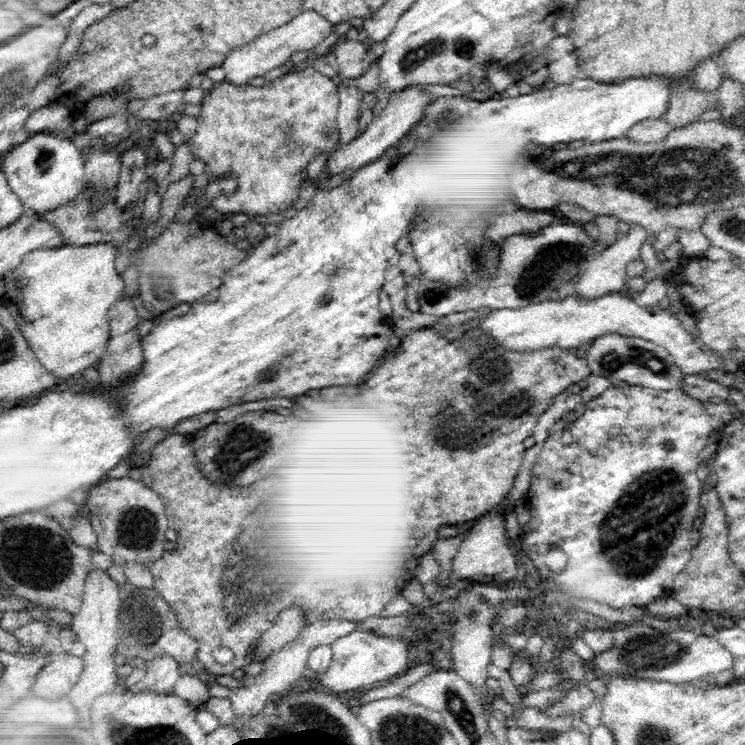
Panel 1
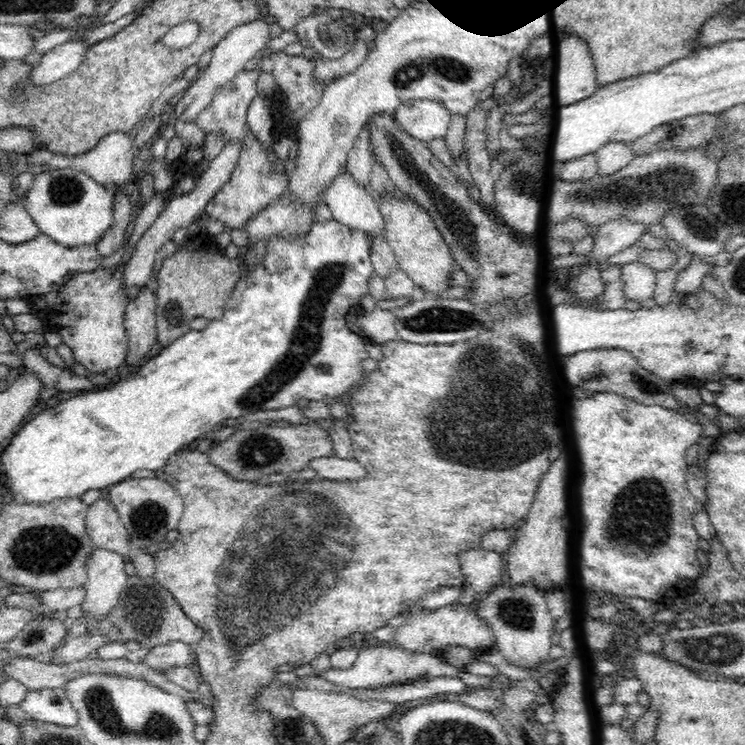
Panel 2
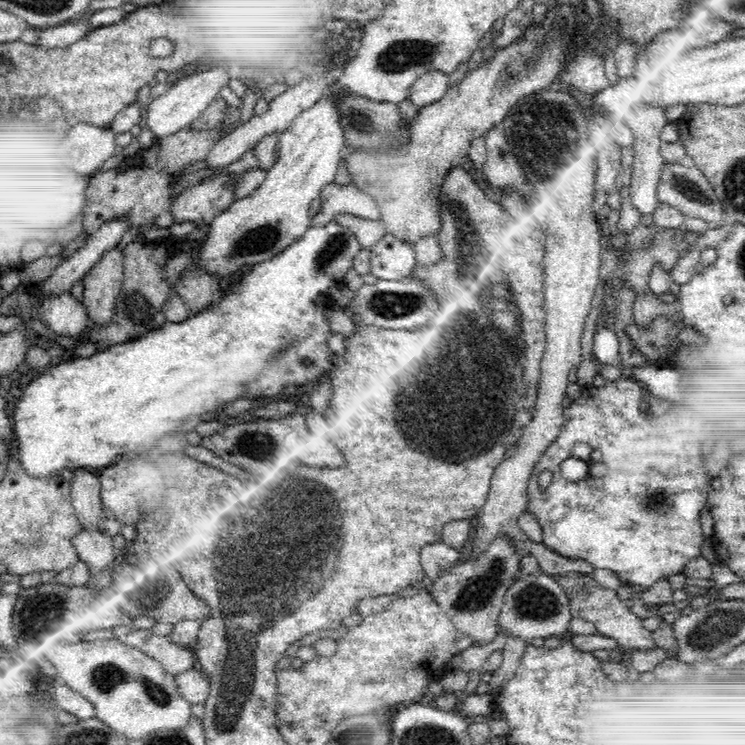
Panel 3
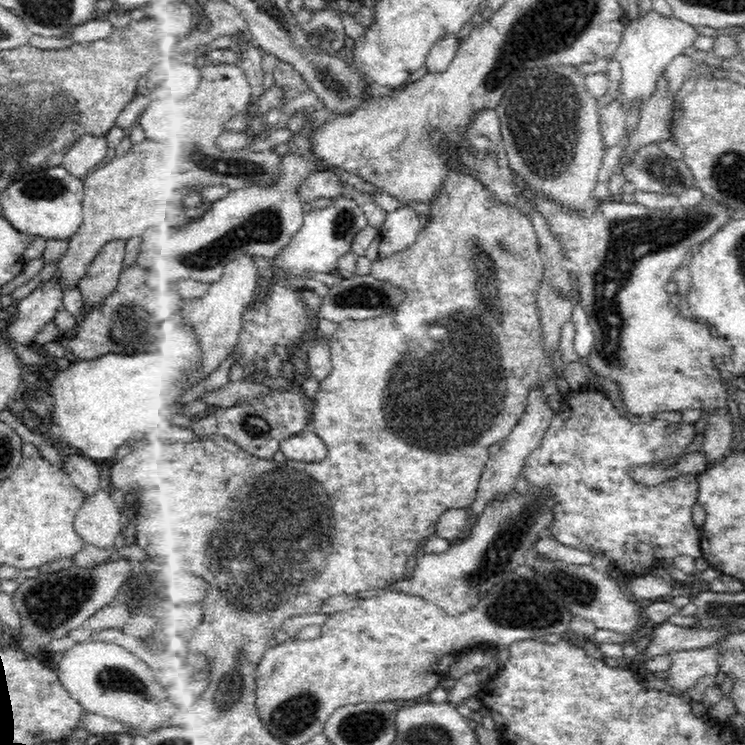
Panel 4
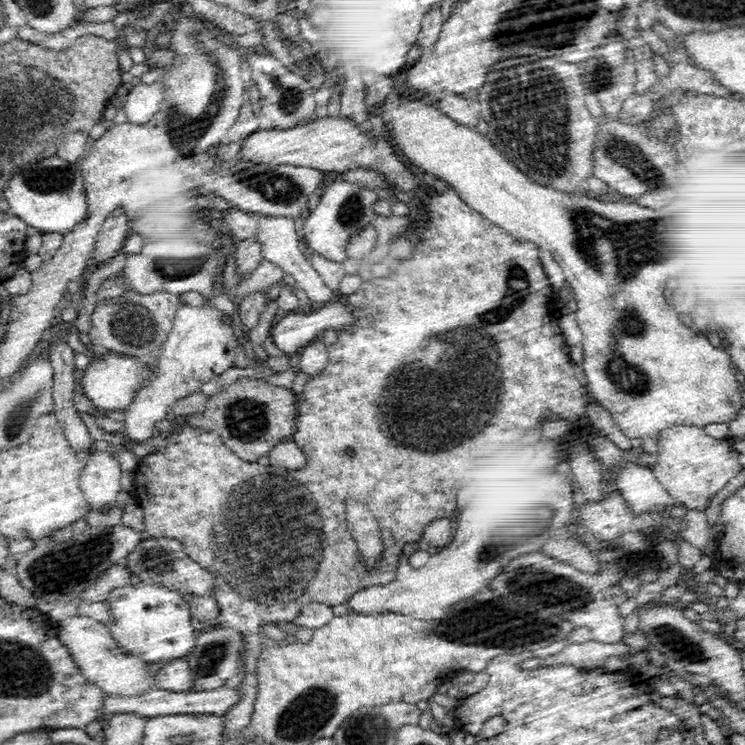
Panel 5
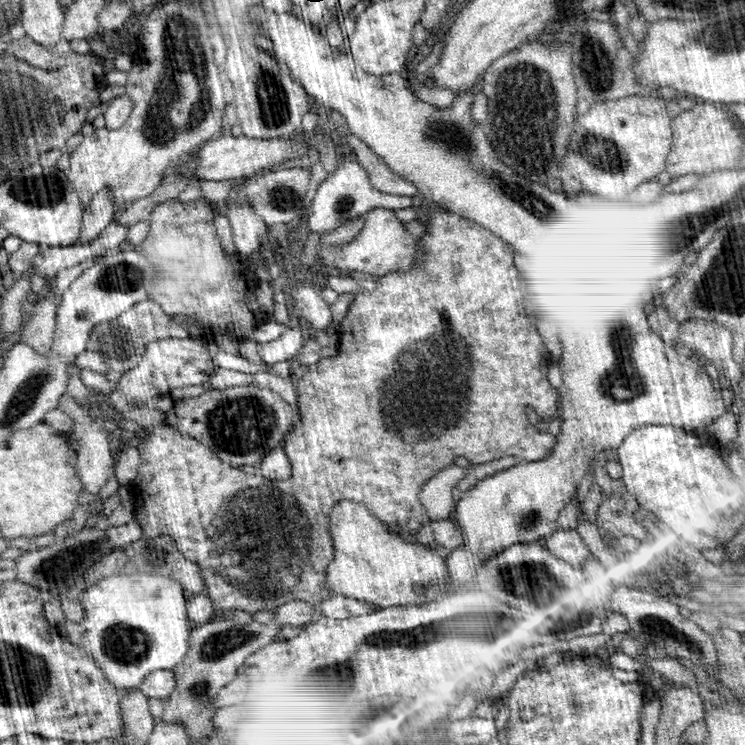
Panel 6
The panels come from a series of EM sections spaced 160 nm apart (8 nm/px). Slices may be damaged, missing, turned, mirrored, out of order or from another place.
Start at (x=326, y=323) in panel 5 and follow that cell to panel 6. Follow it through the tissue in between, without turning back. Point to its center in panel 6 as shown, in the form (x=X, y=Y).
(x=288, y=346)

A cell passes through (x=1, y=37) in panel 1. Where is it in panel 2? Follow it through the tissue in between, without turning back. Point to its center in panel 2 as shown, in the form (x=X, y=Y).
(x=9, y=43)

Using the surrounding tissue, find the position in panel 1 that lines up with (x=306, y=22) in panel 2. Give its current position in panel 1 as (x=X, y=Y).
(x=311, y=37)

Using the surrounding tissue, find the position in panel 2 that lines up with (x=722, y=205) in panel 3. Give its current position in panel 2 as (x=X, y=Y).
(x=701, y=219)

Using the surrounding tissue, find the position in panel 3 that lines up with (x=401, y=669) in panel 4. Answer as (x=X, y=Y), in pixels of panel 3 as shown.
(x=405, y=674)

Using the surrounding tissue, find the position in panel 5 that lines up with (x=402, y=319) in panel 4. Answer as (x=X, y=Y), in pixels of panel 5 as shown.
(x=409, y=330)

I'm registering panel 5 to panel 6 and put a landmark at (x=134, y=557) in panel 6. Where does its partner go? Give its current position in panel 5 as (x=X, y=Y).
(x=142, y=546)

